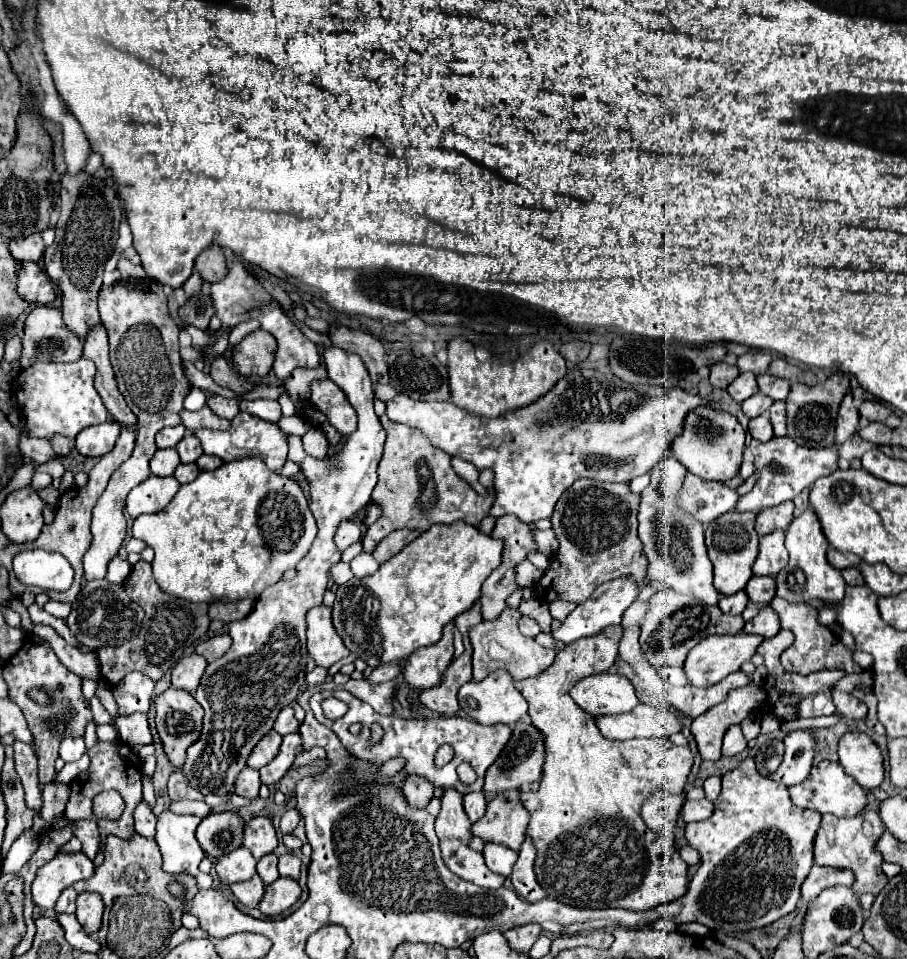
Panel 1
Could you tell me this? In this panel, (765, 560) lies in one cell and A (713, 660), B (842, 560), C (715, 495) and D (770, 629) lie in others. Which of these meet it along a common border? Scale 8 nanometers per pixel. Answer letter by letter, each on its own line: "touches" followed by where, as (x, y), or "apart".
A: apart
B: apart
C: apart
D: apart

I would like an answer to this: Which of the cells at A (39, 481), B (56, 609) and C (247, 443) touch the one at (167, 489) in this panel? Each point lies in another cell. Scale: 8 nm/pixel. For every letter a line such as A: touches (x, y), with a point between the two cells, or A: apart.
A: apart
B: apart
C: apart

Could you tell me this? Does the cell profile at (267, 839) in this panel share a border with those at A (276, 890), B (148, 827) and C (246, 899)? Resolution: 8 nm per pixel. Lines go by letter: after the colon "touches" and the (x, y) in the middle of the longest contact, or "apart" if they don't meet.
A: apart
B: apart
C: apart

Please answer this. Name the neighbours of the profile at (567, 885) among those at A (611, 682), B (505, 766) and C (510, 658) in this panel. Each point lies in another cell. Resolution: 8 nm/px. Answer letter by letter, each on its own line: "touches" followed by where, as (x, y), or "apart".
A: touches (573, 699)
B: touches (544, 743)
C: touches (540, 672)

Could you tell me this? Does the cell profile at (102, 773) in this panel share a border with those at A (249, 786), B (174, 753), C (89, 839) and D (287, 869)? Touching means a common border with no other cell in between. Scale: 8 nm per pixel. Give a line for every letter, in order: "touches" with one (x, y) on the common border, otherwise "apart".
A: apart
B: apart
C: touches (95, 820)
D: apart

